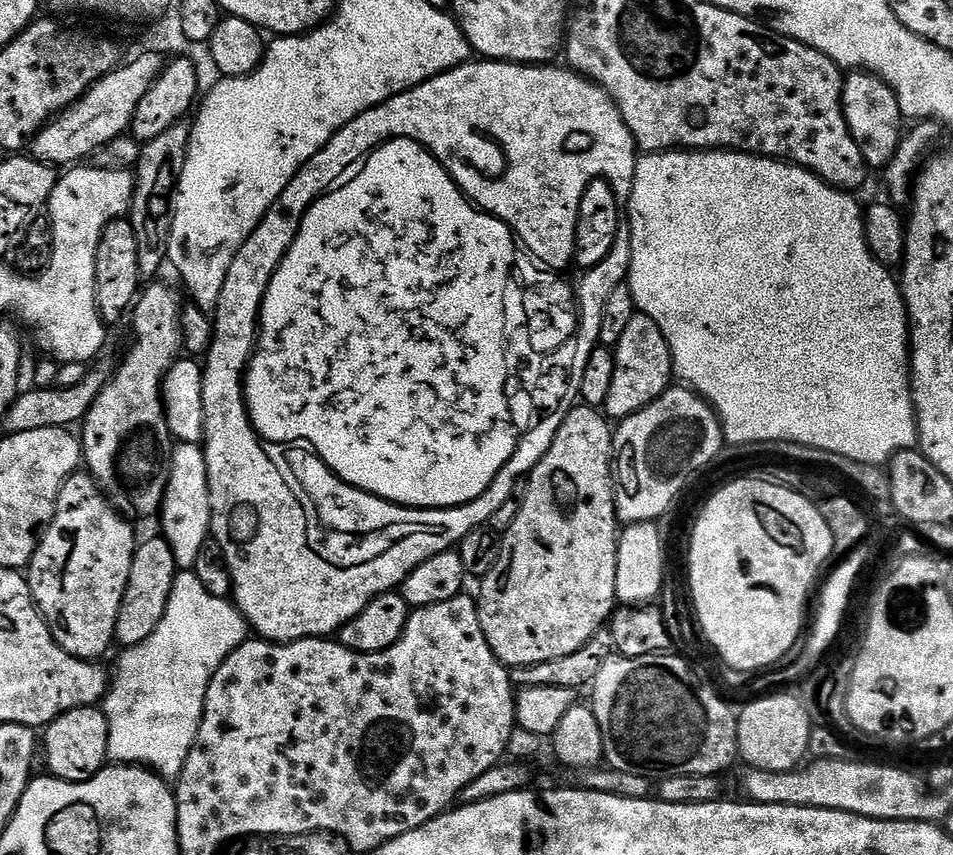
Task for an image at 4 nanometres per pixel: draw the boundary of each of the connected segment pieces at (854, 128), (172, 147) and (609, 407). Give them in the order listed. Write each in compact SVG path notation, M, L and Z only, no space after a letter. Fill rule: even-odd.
M862 70L853 71L845 77L843 88L843 114L847 120L852 140L863 155L864 163L869 168L882 170L887 167L896 153L899 144L900 112L902 106L897 100L887 81Z
M181 122L170 126L170 130L165 130L163 134L158 134L158 138L147 141L140 149L140 158L134 167L136 185L132 191L130 221L137 242L138 270L141 277L159 277L156 275L159 274L160 267L165 267L172 225L172 197L176 191L176 179L184 169L191 133L191 127Z
M637 314L622 333L622 338L614 349L614 382L610 382L610 394L606 398L603 411L613 421L625 420L630 414L650 406L673 383L672 355L670 346L658 326L649 316Z

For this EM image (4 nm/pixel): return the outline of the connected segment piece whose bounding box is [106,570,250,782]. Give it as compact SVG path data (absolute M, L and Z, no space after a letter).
M177 571L176 577L174 578L174 586L170 590L170 598L166 602L166 614L162 614L162 622L158 622L158 626L154 626L154 634L150 634L150 638L138 642L132 648L123 649L123 651L119 653L121 656L120 661L116 664L116 676L114 672L110 680L107 695L107 704L109 703L108 708L106 707L106 715L108 717L108 760L120 766L143 766L169 782L175 781L177 777L179 777L180 771L184 769L186 758L198 738L198 730L200 729L202 714L204 713L206 690L210 686L210 682L214 678L218 666L222 666L222 662L226 662L226 658L230 654L234 654L234 650L238 650L238 646L242 646L245 640L249 639L249 636L250 629L244 617L241 616L240 612L234 607L231 599L214 598L214 594L210 594L206 588L202 586L202 582L198 582L195 571Z

